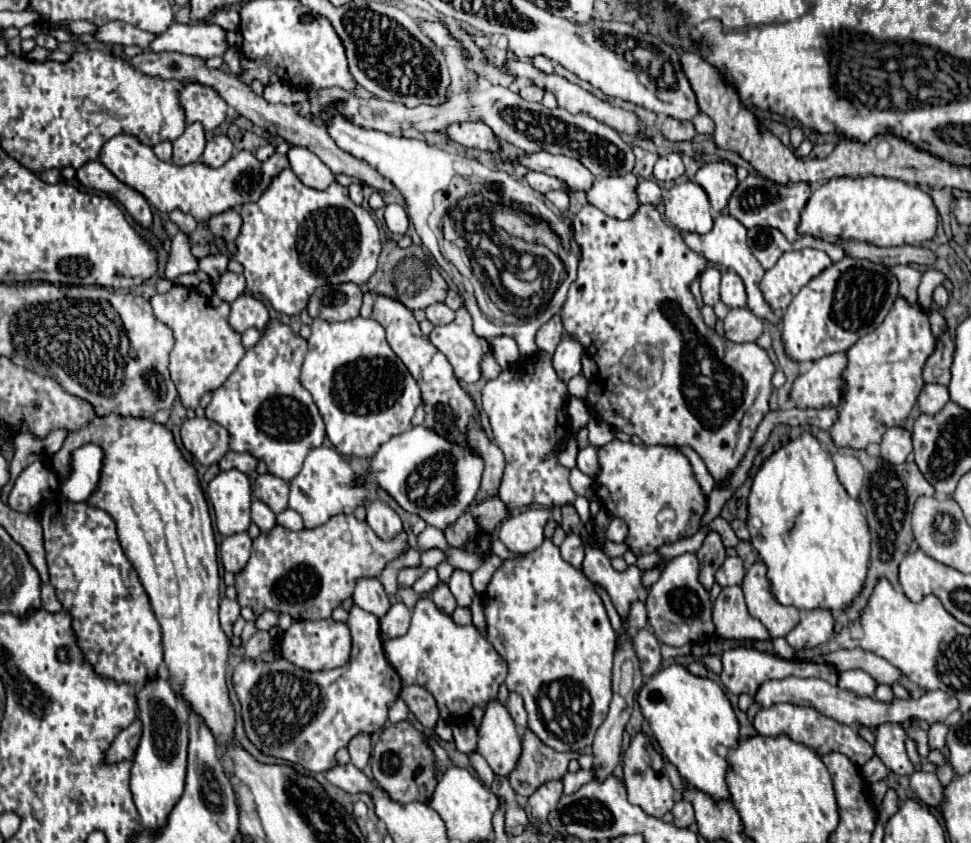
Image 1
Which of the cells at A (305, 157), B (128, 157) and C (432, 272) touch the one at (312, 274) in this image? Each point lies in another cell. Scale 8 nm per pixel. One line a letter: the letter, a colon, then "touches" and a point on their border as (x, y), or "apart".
A: touches (308, 185)
B: touches (264, 191)
C: touches (376, 266)

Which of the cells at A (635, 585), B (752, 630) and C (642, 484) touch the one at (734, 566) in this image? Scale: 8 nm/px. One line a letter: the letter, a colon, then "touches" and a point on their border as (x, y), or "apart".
A: apart
B: touches (731, 585)
C: apart

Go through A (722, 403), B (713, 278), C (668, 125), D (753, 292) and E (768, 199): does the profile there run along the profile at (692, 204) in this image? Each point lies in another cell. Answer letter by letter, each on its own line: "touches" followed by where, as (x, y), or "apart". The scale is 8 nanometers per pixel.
A: touches (678, 229)
B: apart
C: apart
D: touches (709, 230)
E: apart

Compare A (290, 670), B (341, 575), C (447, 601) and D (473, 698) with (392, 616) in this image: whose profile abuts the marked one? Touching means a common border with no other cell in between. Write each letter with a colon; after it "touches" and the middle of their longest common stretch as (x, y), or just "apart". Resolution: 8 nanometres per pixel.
A: touches (379, 626)
B: apart
C: apart
D: touches (407, 628)

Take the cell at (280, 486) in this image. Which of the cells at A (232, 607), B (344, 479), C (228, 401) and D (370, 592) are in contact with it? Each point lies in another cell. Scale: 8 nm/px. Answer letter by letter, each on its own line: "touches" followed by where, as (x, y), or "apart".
A: apart
B: touches (288, 495)
C: touches (278, 477)
D: apart

